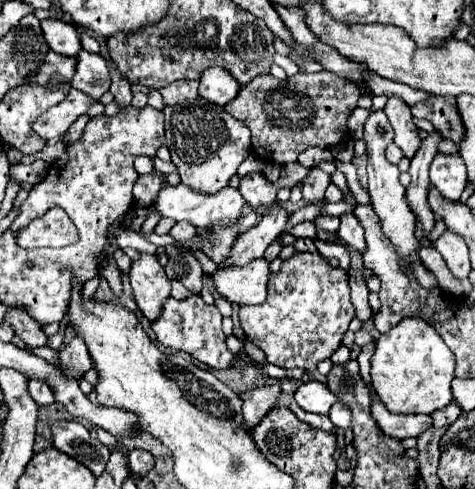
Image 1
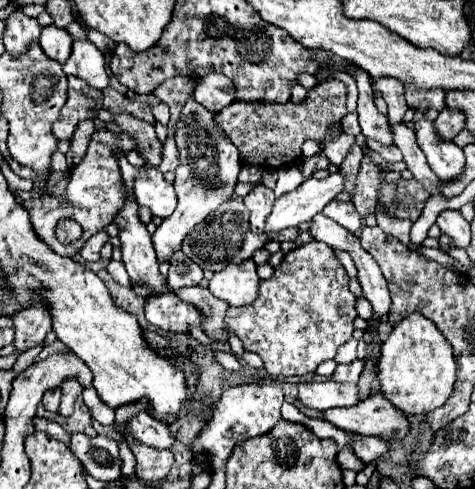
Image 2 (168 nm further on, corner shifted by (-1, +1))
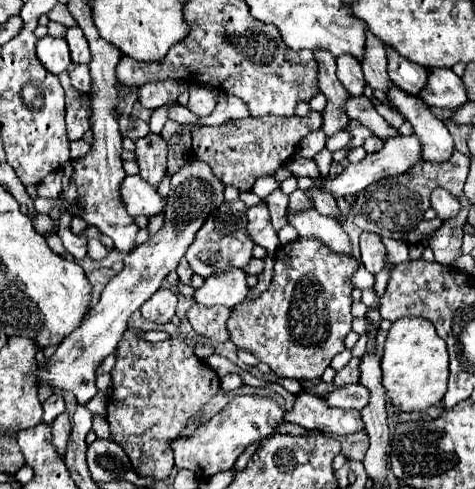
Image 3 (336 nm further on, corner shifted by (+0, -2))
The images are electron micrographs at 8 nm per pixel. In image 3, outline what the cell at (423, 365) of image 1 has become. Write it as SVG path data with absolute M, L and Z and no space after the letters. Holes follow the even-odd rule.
M423 317L397 319L385 339L385 351L381 357L383 387L399 411L425 411L437 405L447 393L449 357L445 341L437 335L431 321Z

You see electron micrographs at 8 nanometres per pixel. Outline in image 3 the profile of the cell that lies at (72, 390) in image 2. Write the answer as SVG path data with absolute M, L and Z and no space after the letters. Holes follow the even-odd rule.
M67 413L59 415L51 427L53 427L53 445L55 445L55 451L63 457L65 451L67 451L69 433L71 433L71 423L69 423Z

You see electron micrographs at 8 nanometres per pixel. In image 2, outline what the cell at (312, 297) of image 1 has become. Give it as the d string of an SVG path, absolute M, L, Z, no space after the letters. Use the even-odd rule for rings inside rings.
M312 240L286 254L274 276L260 282L260 296L254 304L230 308L224 322L242 342L244 350L262 358L270 376L312 374L320 362L332 360L338 346L354 332L356 296L348 290L348 274L334 258L334 250Z

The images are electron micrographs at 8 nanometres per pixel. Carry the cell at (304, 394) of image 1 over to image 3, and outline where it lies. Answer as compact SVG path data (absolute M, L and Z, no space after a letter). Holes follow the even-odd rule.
M361 383L345 385L345 387L337 387L337 391L325 395L325 401L329 407L361 411L369 403L369 391Z

